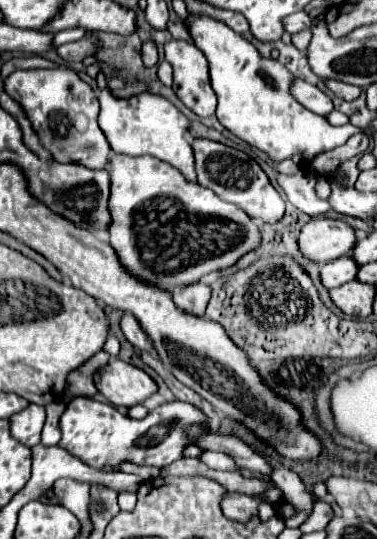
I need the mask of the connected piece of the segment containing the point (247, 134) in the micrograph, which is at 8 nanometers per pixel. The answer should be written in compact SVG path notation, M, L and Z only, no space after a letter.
M188 16L188 32L210 62L210 82L218 96L216 118L236 138L268 154L272 162L282 162L292 154L298 154L302 170L310 170L316 154L338 148L346 144L352 134L360 132L360 128L352 124L332 126L326 118L304 110L290 94L290 86L296 78L288 74L286 66L260 56L248 40L226 24L206 16Z

